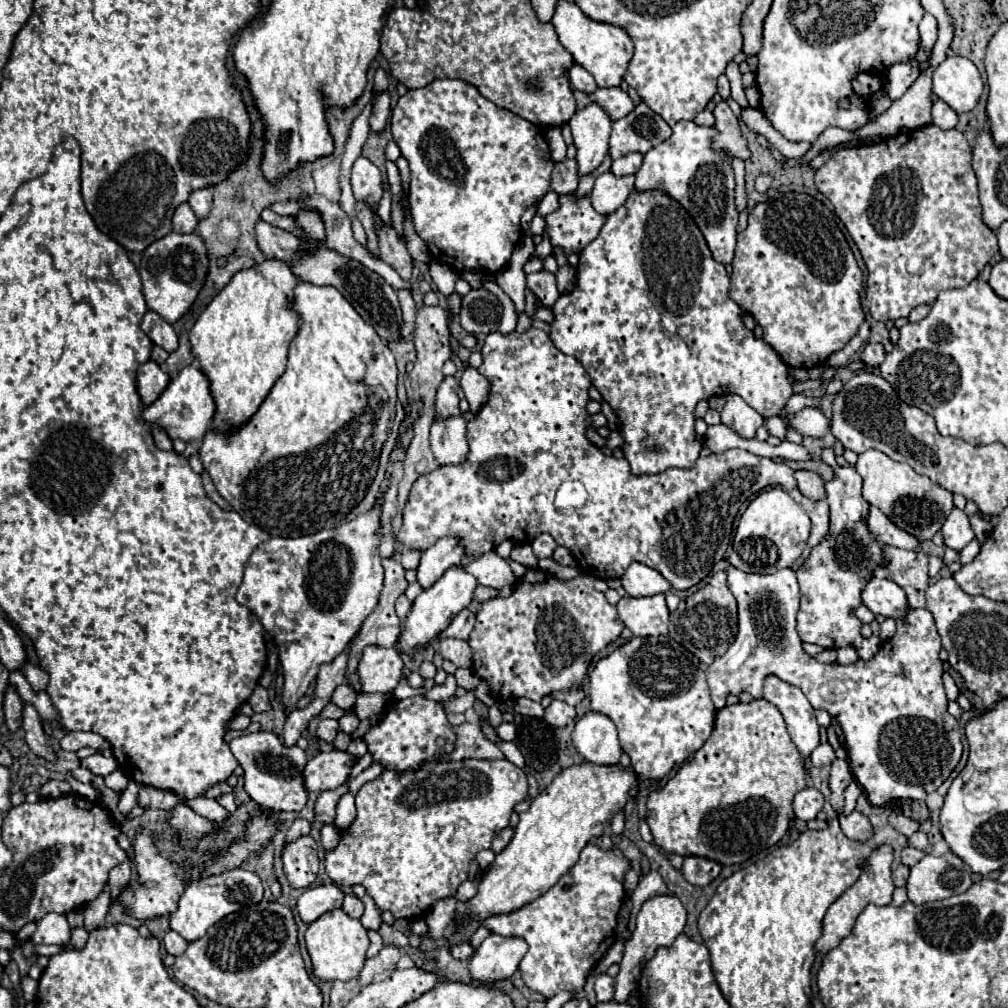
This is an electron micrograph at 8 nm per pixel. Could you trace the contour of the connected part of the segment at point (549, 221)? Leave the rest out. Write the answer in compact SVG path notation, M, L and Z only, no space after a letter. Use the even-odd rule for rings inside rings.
M576 192L560 194L558 202L558 210L544 218L544 234L550 238L552 248L560 248L566 256L582 252L598 236L606 216L592 208L588 196L576 198Z

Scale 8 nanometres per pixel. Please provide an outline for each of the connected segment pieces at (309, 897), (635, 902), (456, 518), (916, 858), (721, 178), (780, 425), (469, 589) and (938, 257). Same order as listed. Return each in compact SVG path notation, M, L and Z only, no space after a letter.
M322 884L322 886L310 886L304 890L304 894L298 898L296 908L302 922L310 924L318 920L324 912L340 908L344 900L344 892L336 884Z
M650 870L636 886L634 894L632 894L632 911L627 928L631 931L635 928L635 918L640 910L640 906L652 898L652 896L658 896L658 894L670 894L664 880L660 878L660 874L656 870Z
M530 328L526 332L510 332L510 334L502 334L502 332L490 332L484 338L482 344L482 364L478 366L478 372L490 382L490 390L488 390L488 398L482 404L480 412L466 422L466 440L468 440L468 456L462 464L448 464L448 466L440 466L434 472L428 472L424 476L420 476L414 484L412 490L408 494L406 506L404 506L404 514L402 514L402 526L400 532L396 534L396 552L404 552L404 550L418 550L424 552L428 550L436 540L444 538L444 536L452 536L458 540L458 544L464 548L464 560L474 560L480 558L486 552L496 550L498 544L502 544L504 540L512 540L516 544L530 544L538 534L546 532L550 534L560 546L566 546L576 564L598 578L620 578L626 568L632 564L632 560L642 562L654 570L658 570L676 590L688 590L692 586L696 586L700 580L704 580L710 572L712 566L722 560L728 544L730 544L730 536L732 536L732 522L734 516L740 510L742 502L748 502L748 498L760 490L764 490L766 486L782 486L784 490L792 490L796 488L796 478L794 478L794 470L788 468L782 462L774 462L772 458L762 458L756 454L750 454L746 450L726 450L722 454L708 454L708 456L700 456L696 460L696 464L692 468L668 468L660 474L654 476L634 476L630 472L630 464L626 458L616 458L616 456L606 456L602 454L600 448L596 448L588 438L586 438L586 430L592 428L592 416L586 412L586 404L588 404L588 388L592 386L588 372L584 370L584 366L580 364L578 358L574 356L566 356L562 354L550 340L550 336L538 328Z
M906 846L906 848L902 850L902 856L900 856L902 864L908 866L908 868L916 866L922 858L924 858L924 852L920 852L920 850L916 850L916 848L910 848L910 846Z
M680 120L672 128L672 136L644 154L642 168L636 172L636 190L660 188L678 200L702 230L716 262L728 266L736 248L738 212L734 208L734 172L730 158L722 150L712 148L718 130L698 126L692 120Z
M778 416L766 418L766 428L768 428L768 432L770 432L772 436L776 436L776 438L780 438L780 440L786 438L786 424L784 424L784 420L780 420Z
M458 564L458 566L452 566L450 570L446 570L444 576L434 586L424 590L414 600L412 610L410 610L410 614L404 620L404 628L402 628L402 634L400 634L400 646L398 648L408 652L408 654L414 654L418 646L430 644L440 630L448 628L448 624L452 622L454 614L458 614L460 610L464 610L472 602L476 586L478 586L476 578L470 572L466 572L464 566Z
M934 124L916 128L916 130L908 130L902 132L898 136L886 138L884 142L878 144L864 144L864 146L856 146L856 148L842 148L838 150L822 168L818 168L816 172L816 188L834 204L836 214L840 216L840 220L844 222L846 230L850 232L852 240L856 242L866 268L868 268L868 288L866 288L866 300L870 302L870 314L874 320L886 322L886 320L896 320L896 318L906 318L912 308L920 306L920 304L934 304L936 296L940 292L942 286L948 288L964 288L968 286L974 278L978 278L980 270L992 260L994 254L998 254L998 240L994 230L990 230L984 222L982 222L982 206L978 200L978 186L976 186L976 176L972 170L972 150L964 138L962 132L958 130L940 130Z

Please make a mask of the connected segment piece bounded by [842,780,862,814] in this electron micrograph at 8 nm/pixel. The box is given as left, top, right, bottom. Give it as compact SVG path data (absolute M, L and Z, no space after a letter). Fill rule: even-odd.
M852 780L852 782L848 784L848 788L844 790L844 796L846 796L846 804L844 804L844 810L842 810L844 814L848 814L848 812L854 810L854 804L856 804L856 798L860 796L860 792L862 792L860 786Z

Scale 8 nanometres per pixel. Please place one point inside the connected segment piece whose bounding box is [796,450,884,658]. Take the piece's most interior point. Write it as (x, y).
(831, 580)

